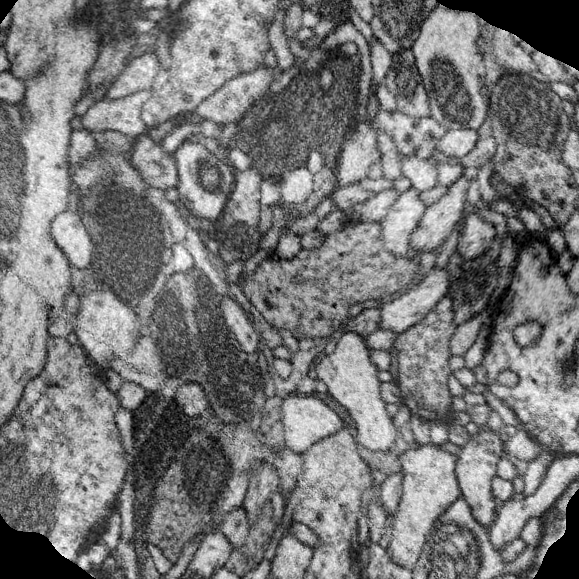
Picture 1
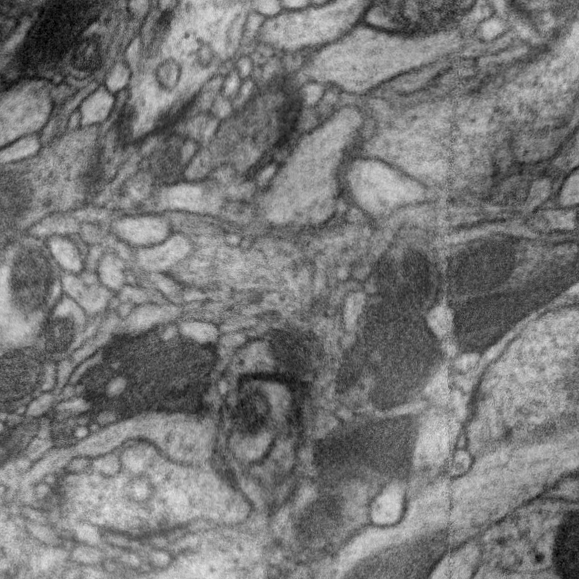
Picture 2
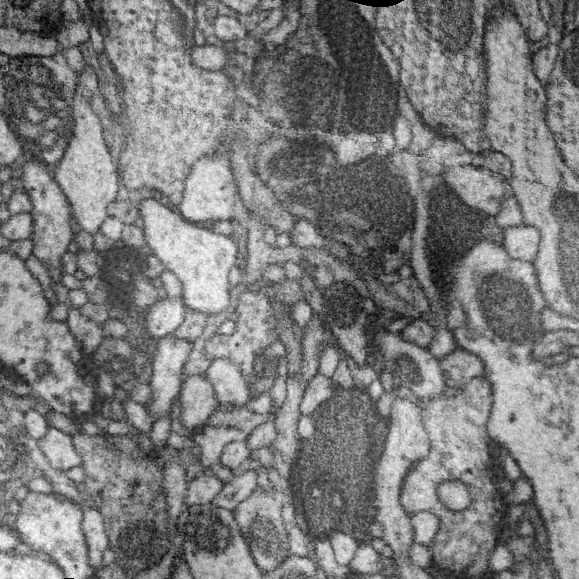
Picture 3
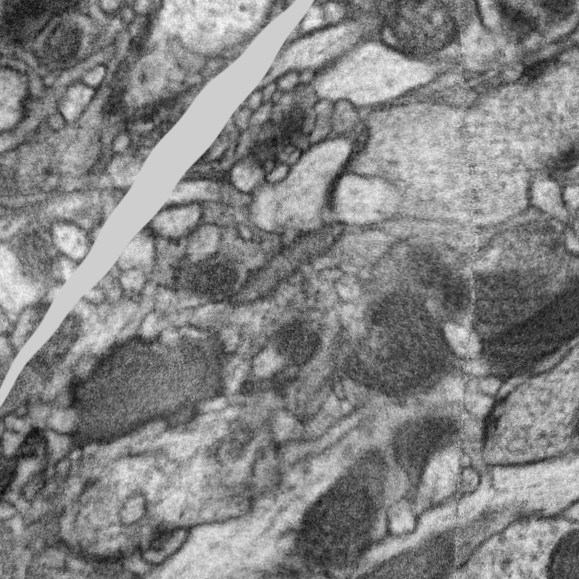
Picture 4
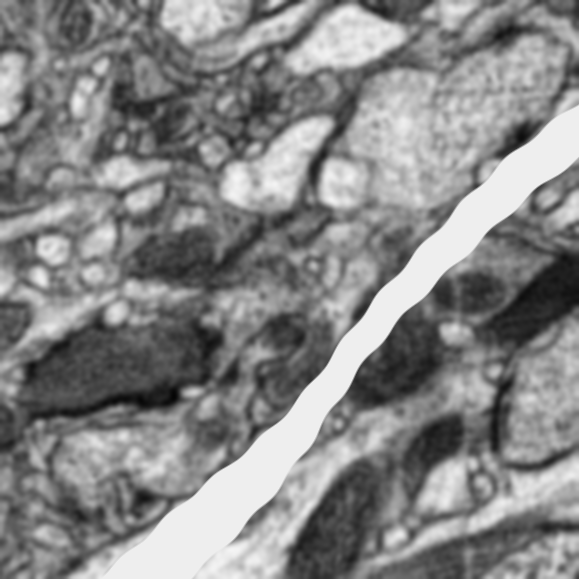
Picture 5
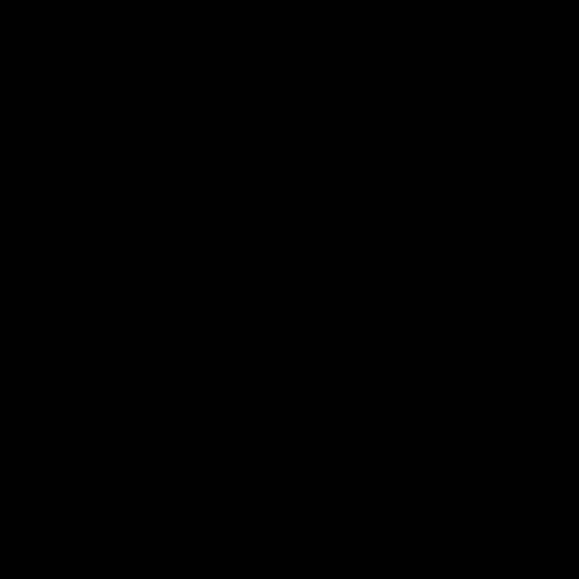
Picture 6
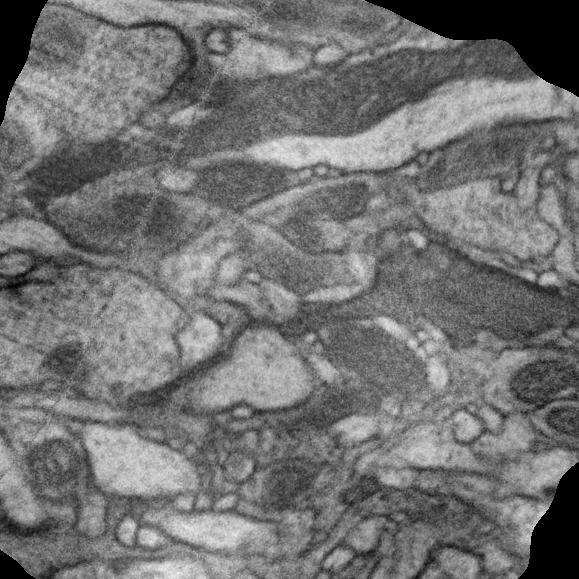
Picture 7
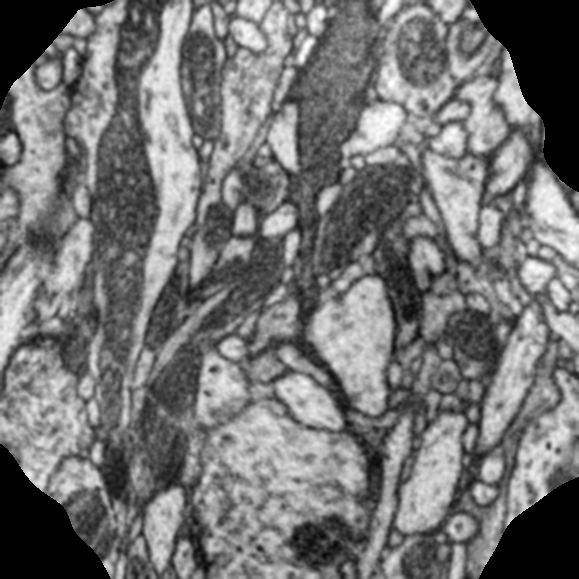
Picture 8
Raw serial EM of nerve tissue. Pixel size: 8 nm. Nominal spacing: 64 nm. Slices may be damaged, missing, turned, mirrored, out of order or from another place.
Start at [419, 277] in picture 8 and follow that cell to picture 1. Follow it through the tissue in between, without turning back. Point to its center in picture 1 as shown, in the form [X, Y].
[439, 220]

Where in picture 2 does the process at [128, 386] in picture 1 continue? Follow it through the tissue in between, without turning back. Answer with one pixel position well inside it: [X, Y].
[465, 362]

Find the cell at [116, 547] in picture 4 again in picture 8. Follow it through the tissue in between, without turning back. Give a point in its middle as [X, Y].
[245, 87]

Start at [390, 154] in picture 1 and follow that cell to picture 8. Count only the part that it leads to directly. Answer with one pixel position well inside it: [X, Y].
[326, 198]

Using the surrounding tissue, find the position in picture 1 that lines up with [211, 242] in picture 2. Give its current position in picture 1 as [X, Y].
[373, 281]

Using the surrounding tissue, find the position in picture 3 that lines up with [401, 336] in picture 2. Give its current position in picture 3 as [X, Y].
[351, 193]

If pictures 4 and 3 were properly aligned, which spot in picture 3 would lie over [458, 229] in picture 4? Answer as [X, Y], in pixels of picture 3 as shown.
[246, 133]

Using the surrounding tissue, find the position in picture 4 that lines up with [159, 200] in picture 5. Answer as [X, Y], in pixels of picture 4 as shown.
[194, 220]

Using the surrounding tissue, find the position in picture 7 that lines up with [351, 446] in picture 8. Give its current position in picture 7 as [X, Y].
[168, 376]

